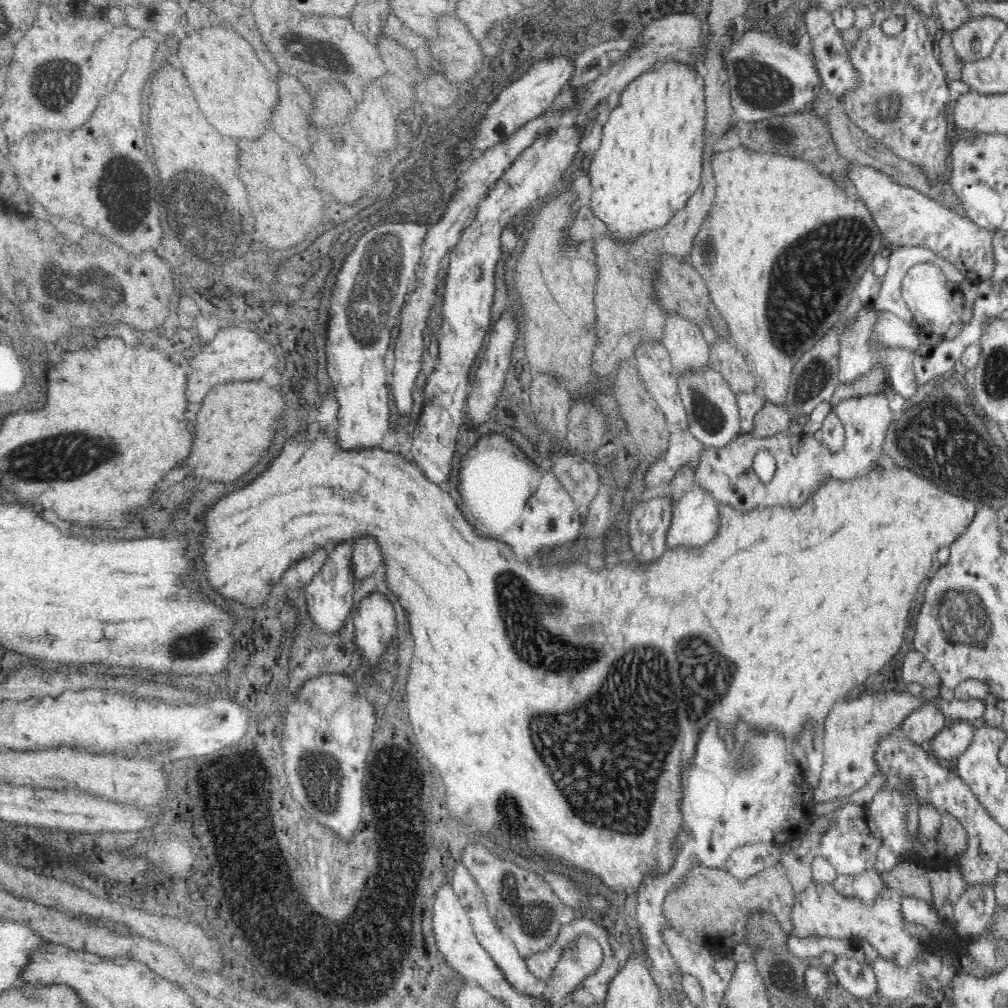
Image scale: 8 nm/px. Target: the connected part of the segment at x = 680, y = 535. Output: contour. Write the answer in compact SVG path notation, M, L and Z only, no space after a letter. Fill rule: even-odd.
M695 482L674 503L673 516L666 532L667 550L701 547L717 536L721 528L719 502L706 489Z

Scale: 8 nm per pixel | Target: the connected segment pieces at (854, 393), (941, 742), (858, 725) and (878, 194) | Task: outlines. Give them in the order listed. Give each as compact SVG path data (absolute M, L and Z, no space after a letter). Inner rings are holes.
M879 362L874 368L870 369L870 372L862 374L858 380L854 380L850 384L839 382L836 385L836 390L834 390L834 396L830 400L830 405L833 407L846 399L854 399L860 396L883 396L887 392L886 379L886 369L883 362Z
M971 721L948 723L930 740L930 754L940 762L949 764L953 758L958 758L970 746L974 730Z
M883 692L864 694L860 698L854 694L848 699L835 702L822 723L824 764L818 789L814 794L814 804L846 798L866 786L878 771L874 761L878 740L898 732L902 720L923 703L920 697L914 697L910 693L885 695Z
M850 163L845 171L845 178L851 182L853 193L865 203L883 236L894 248L926 247L950 261L964 275L972 270L982 275L984 283L992 277L993 233L978 226L967 216L956 214L952 204L928 198L912 187L902 186L897 180L890 179L886 173L874 169L872 165L853 166Z

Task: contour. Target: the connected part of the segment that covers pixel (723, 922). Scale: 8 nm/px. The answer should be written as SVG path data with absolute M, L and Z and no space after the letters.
M696 862L684 874L678 886L666 894L662 902L662 912L679 934L702 944L716 960L728 958L732 949L746 938L748 915L750 912L772 912L786 934L793 930L791 907L797 899L791 883L779 866L770 866L750 876L745 881L732 876L721 867Z

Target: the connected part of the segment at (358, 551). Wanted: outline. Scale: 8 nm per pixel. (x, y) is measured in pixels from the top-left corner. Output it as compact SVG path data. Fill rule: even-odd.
M366 535L353 544L353 550L350 558L352 567L354 567L354 578L368 578L373 576L375 582L380 582L382 586L386 584L386 565L384 557L380 553L378 543L374 537ZM378 578L378 581L376 581Z

